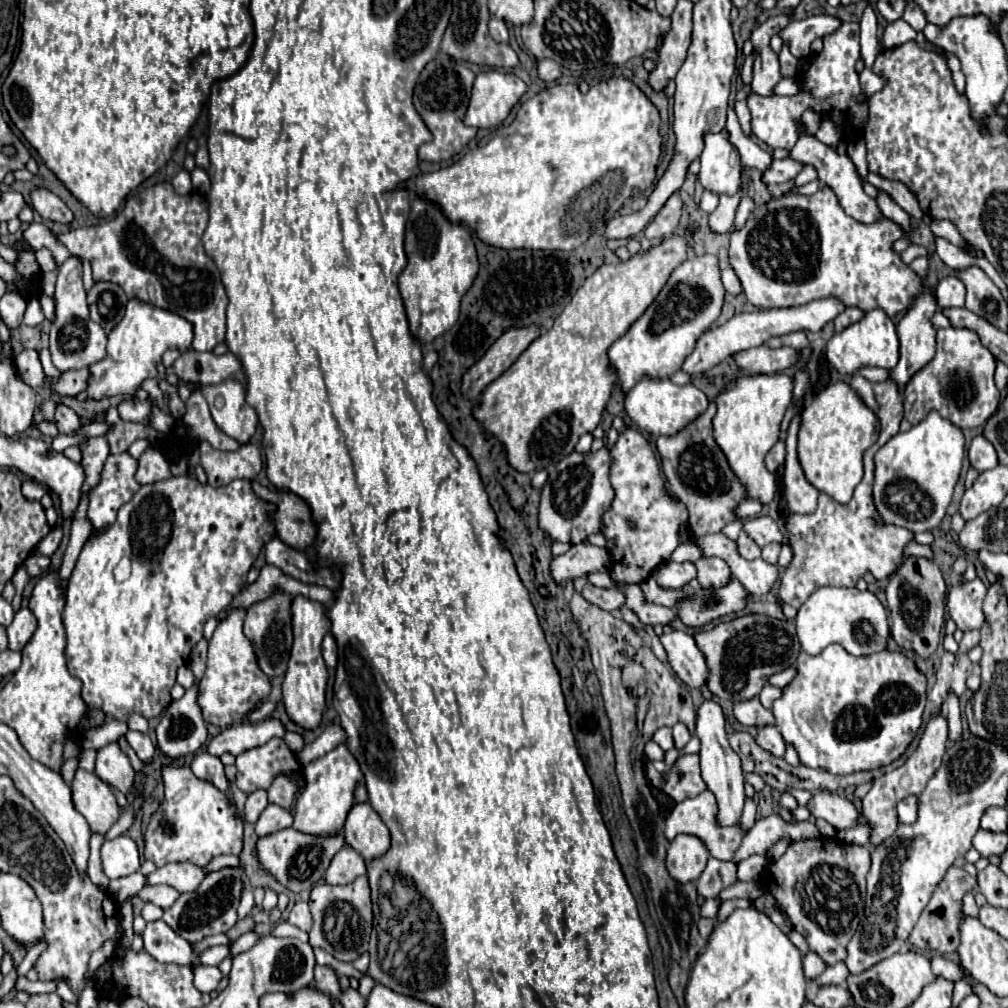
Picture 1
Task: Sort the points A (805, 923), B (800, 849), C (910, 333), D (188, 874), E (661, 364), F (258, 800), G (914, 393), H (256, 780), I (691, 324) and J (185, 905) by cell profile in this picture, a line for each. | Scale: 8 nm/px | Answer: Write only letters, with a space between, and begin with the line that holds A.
A B
C
D
E I
F
G
H
J

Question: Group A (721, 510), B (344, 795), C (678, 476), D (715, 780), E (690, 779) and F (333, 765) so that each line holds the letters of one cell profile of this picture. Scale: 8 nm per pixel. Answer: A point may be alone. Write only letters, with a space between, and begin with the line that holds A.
A C
B F
D
E

